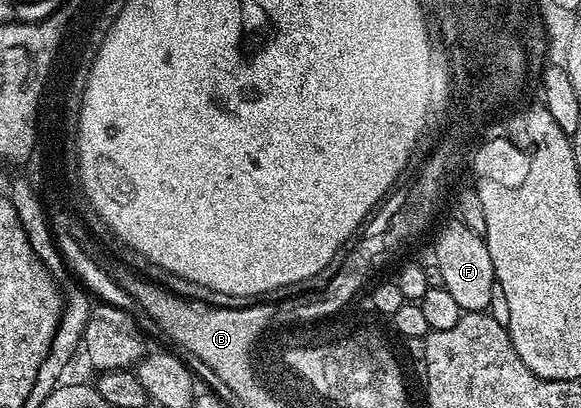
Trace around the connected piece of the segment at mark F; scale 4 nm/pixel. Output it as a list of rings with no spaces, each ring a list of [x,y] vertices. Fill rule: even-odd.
[[[460,221],[449,223],[437,235],[437,244],[433,247],[432,262],[441,274],[441,286],[455,297],[462,312],[488,312],[491,305],[491,289],[497,286],[495,265],[491,265],[491,253],[487,253],[487,245],[479,233],[473,233],[467,225]]]

